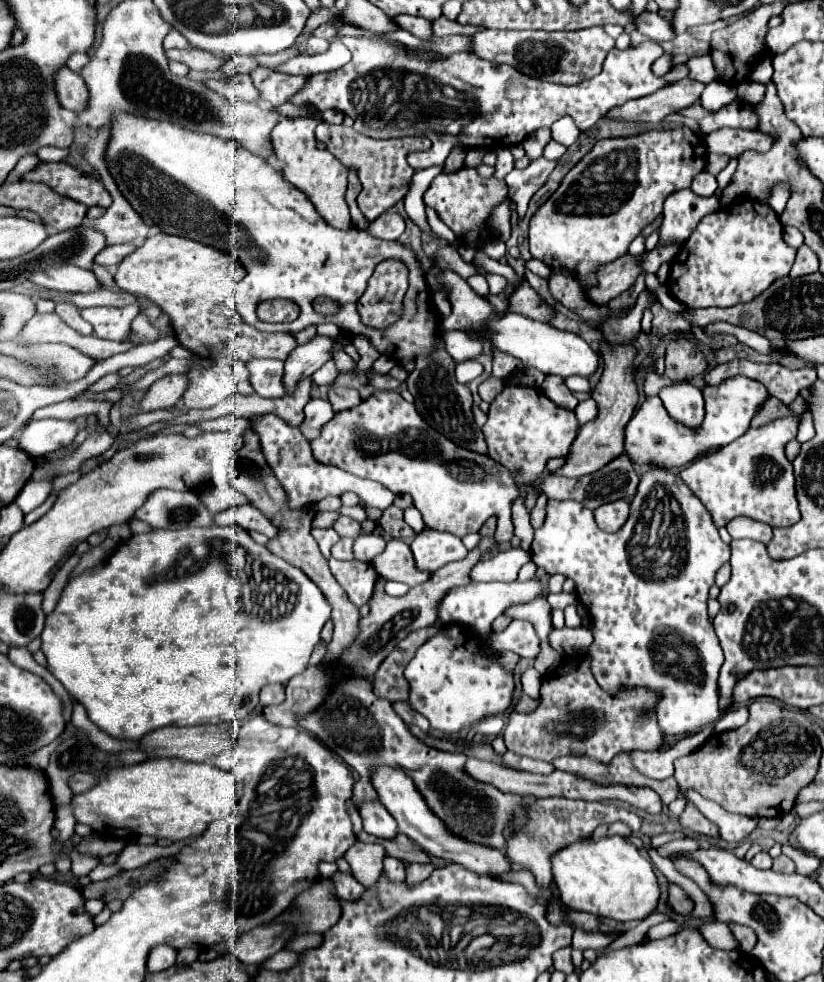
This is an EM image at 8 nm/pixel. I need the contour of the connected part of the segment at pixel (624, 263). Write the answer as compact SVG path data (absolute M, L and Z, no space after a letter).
M658 245L656 249L644 251L640 255L626 253L620 259L608 263L608 267L600 271L600 283L586 291L596 305L606 305L610 299L628 291L640 273L656 273L660 265L672 261L676 253L678 245Z

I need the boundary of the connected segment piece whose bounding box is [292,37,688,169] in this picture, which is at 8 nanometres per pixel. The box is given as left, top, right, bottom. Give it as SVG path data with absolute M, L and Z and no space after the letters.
M344 37L342 41L344 41L344 45L350 49L350 53L352 53L350 63L346 63L344 67L340 67L340 69L336 69L336 71L326 71L326 73L316 73L316 75L312 75L312 77L308 79L304 91L300 91L300 93L292 99L292 103L294 103L294 105L310 105L310 107L316 107L318 111L338 109L338 111L342 111L344 115L350 115L350 117L354 119L354 129L356 129L356 131L360 131L360 133L364 133L364 135L370 135L370 137L388 139L388 137L398 137L402 131L406 131L406 133L408 133L408 131L420 131L422 135L428 135L428 139L432 141L432 149L426 151L426 153L412 153L412 155L408 155L408 163L410 163L414 169L424 169L424 167L430 167L430 165L440 165L440 163L444 163L444 161L448 159L448 155L452 153L454 145L462 145L464 149L470 149L470 147L472 147L472 149L476 149L476 147L494 149L494 147L490 147L490 145L502 145L502 147L516 145L516 143L524 141L524 139L526 139L532 131L536 131L538 127L550 127L556 119L560 119L560 117L564 117L564 115L570 115L570 117L576 121L576 125L586 131L586 129L594 127L594 123L596 123L602 115L606 115L608 109L620 107L620 105L624 105L624 103L630 101L630 99L638 99L638 97L650 95L650 93L658 91L660 87L664 87L666 83L674 83L674 81L684 79L684 77L688 75L686 65L674 65L674 69L672 69L670 73L666 73L664 77L656 77L656 75L650 71L650 65L662 55L662 47L660 47L656 41L644 41L644 43L636 45L636 47L624 49L624 51L620 51L620 49L614 47L614 49L606 55L602 71L600 71L596 77L586 79L586 81L582 81L582 83L578 83L578 85L556 85L556 83L542 81L542 79L536 79L536 77L530 77L530 75L522 75L522 73L520 73L518 69L514 69L512 65L500 65L500 63L494 63L494 61L488 61L488 59L480 59L480 57L474 55L474 53L454 53L454 55L448 55L446 59L444 59L444 57L420 59L420 57L408 55L408 51L404 51L404 49L400 49L400 47L392 47L392 45L384 45L384 43L374 43L374 41L370 41L370 39Z

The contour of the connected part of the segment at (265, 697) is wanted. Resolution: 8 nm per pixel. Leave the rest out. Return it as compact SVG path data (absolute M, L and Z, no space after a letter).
M266 685L260 691L260 703L262 705L276 705L286 699L284 695L284 685Z

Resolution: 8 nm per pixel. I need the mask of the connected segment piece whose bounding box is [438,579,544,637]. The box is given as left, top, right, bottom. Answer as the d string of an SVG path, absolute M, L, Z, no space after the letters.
M536 579L518 583L468 583L464 587L456 587L452 589L440 603L440 611L438 617L442 619L442 623L464 623L466 627L472 627L476 633L488 637L492 635L492 621L504 613L506 607L514 605L514 603L526 603L532 601L536 597L542 595L544 585Z

